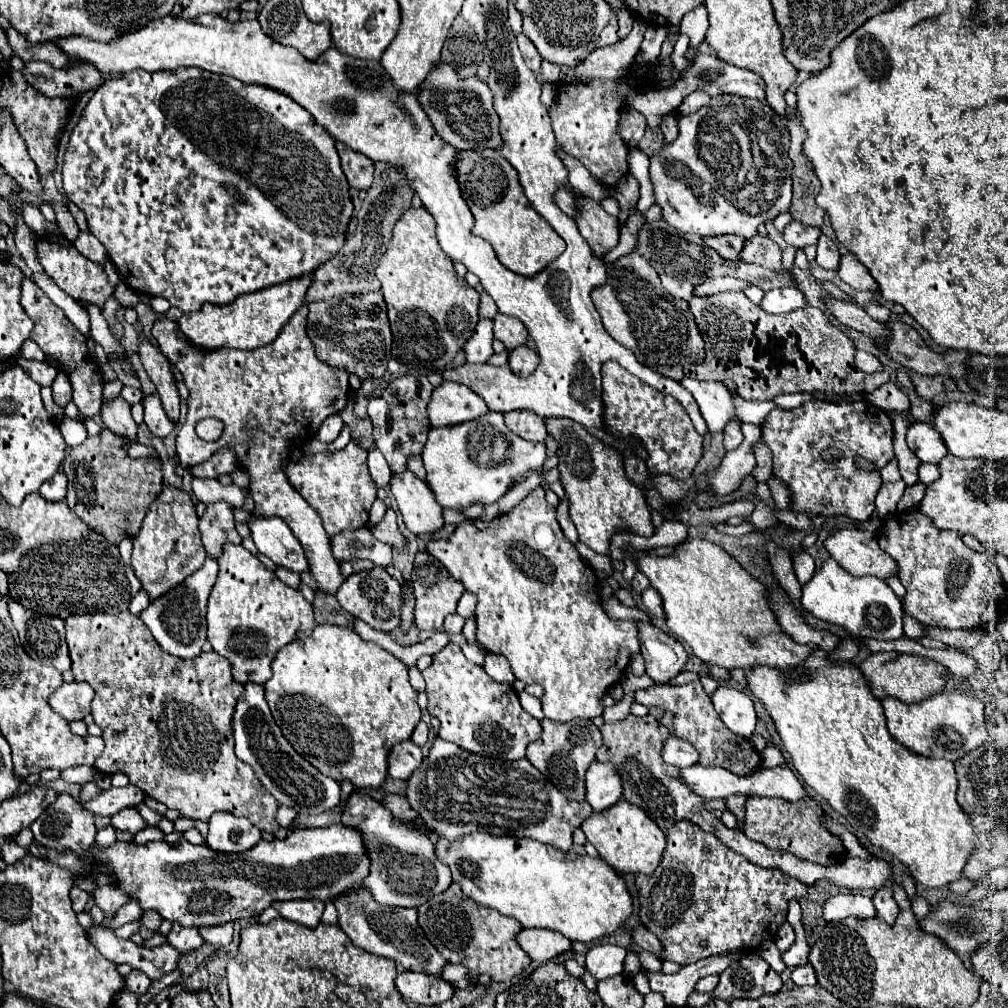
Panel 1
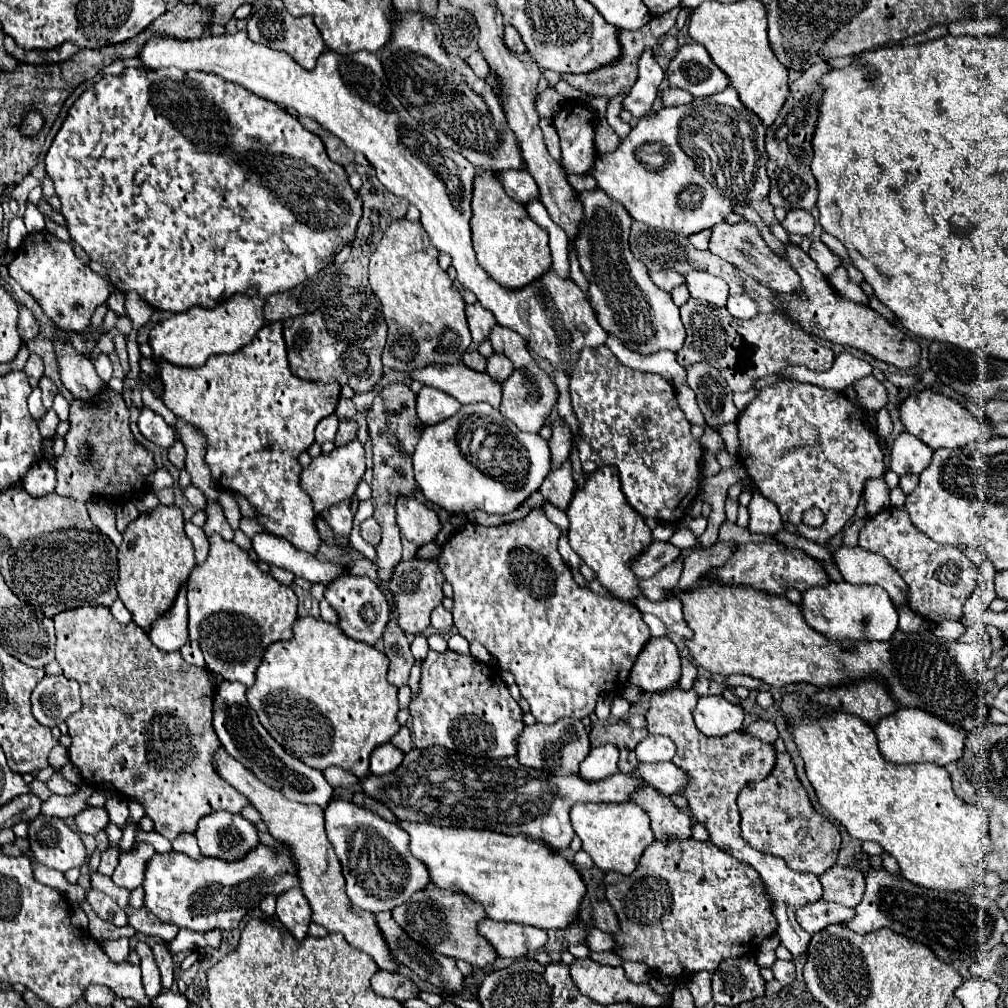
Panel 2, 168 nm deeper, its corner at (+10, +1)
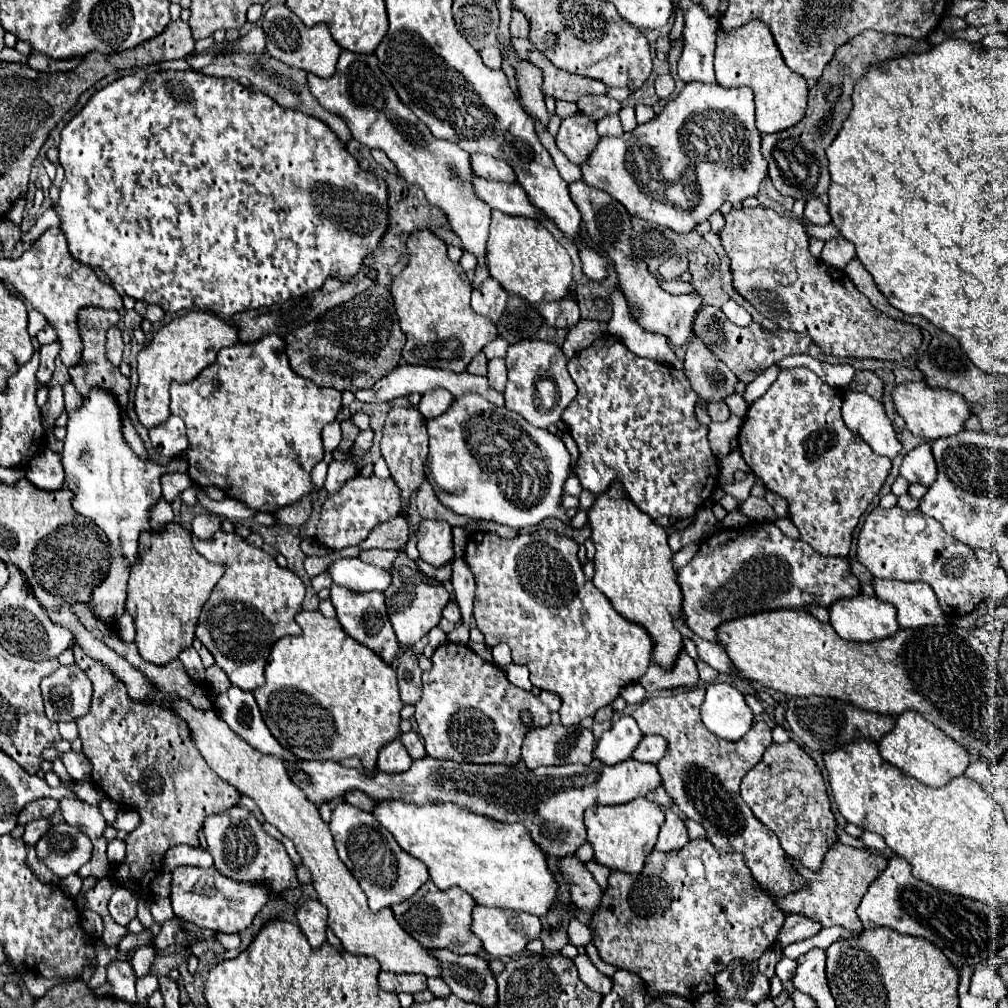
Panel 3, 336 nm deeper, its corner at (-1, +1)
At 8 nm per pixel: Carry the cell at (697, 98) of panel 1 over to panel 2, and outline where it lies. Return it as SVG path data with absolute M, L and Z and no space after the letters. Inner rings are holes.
M665 89L663 91L663 103L665 107L677 107L677 105L683 105L683 103L691 103L695 97L685 91L685 89Z

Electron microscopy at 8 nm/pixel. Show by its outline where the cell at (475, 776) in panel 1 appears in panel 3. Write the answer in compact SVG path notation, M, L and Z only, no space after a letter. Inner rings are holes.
M424 757L414 761L404 773L374 773L364 775L358 769L346 769L336 761L306 761L298 759L296 769L306 775L306 781L296 777L294 765L286 765L286 771L294 785L298 785L306 797L320 807L322 803L342 797L350 789L364 791L370 799L400 799L416 805L424 803L456 803L468 807L472 813L480 813L504 823L522 823L534 843L554 857L574 855L576 849L586 841L586 827L582 815L592 805L618 805L638 797L646 797L650 791L660 787L660 773L650 763L626 759L618 765L604 765L596 757L590 765L560 765L560 767L538 767L528 771L522 763L516 767L508 765L472 765L456 761L440 761Z

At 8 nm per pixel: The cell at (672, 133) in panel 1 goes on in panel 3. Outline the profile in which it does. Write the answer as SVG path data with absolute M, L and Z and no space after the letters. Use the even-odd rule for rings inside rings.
M584 95L578 99L578 109L592 121L600 121L608 113L618 113L622 107L618 101L606 97L606 95Z

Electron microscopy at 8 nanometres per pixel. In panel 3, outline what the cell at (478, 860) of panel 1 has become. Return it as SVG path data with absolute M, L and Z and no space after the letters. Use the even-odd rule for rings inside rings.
M384 799L376 801L372 815L380 821L384 829L388 829L396 843L404 847L406 853L420 859L430 873L430 879L440 891L448 891L450 887L460 887L468 895L474 897L478 905L484 907L500 907L512 911L524 911L532 915L544 915L548 907L554 905L556 899L556 881L546 865L546 855L536 847L528 829L520 823L500 823L484 815L468 813L464 807L454 803L440 803L440 805L414 805L398 799Z

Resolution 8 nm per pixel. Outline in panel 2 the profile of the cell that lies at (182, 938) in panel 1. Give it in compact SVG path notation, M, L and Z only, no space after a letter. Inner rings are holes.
M165 941L153 945L153 955L157 959L159 971L161 971L161 985L165 989L171 987L171 983L175 981L175 963L173 963L173 953L169 951L169 945Z

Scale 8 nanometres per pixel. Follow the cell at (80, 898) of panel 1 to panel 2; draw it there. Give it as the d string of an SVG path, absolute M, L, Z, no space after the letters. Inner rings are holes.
M82 902L79 907L89 917L88 931L94 939L106 941L119 938L131 938L136 933L136 930L130 925L116 927L110 922L103 921L96 915L89 903Z

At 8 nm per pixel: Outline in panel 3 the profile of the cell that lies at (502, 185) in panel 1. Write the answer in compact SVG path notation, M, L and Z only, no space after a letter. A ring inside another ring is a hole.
M492 211L490 235L486 241L490 275L512 295L520 295L530 303L564 299L572 283L572 261L568 251L540 223L528 217L512 217Z

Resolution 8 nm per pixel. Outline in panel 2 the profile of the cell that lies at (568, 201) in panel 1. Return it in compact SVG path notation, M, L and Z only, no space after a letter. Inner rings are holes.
M509 169L509 171L501 171L499 179L503 181L503 187L507 191L507 195L519 203L529 203L533 199L539 199L539 187L535 183L535 179L525 171L525 169Z

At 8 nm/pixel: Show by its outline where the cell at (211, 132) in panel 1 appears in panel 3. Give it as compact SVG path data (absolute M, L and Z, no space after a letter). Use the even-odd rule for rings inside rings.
M136 71L106 85L84 105L84 109L66 123L60 141L60 165L64 167L64 181L60 183L60 197L52 209L60 217L60 229L66 235L70 255L92 269L102 269L114 285L120 285L128 297L162 307L168 313L180 309L208 309L224 317L234 313L270 307L278 301L288 301L312 293L324 285L328 277L338 277L350 283L360 271L362 261L372 255L384 237L388 215L388 185L380 175L362 171L358 161L346 151L338 135L320 119L302 111L280 107L264 93L252 93L232 79L216 79L188 71Z

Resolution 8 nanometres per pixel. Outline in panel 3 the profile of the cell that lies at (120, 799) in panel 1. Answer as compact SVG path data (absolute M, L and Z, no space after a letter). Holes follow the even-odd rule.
M38 819L38 821L30 821L28 825L26 825L26 831L24 831L24 843L26 845L36 845L38 843L38 839L44 835L44 831L48 829L48 819Z

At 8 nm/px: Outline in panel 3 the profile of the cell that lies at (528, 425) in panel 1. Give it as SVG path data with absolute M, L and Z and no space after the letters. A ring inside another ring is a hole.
M520 341L520 343L508 347L508 353L506 353L504 361L506 361L506 369L508 369L508 381L506 381L506 391L504 391L506 407L520 413L530 425L540 427L540 429L546 429L548 425L558 423L564 407L578 393L576 385L574 385L574 381L572 381L572 377L566 369L568 359L562 351L562 347L556 345L556 343L548 343L548 341ZM546 379L550 381L552 387L558 387L548 405L540 397L540 391L536 389L538 385L542 385L540 381L546 381Z

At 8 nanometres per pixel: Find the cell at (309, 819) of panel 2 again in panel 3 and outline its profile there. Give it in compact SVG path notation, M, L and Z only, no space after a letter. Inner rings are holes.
M64 603L60 609L44 609L48 619L72 633L72 645L78 645L88 657L100 661L106 665L118 681L122 681L128 689L128 697L136 703L144 705L160 705L170 711L174 711L180 719L186 721L190 729L190 737L208 763L208 767L226 783L234 785L238 791L246 793L256 801L260 807L264 819L278 827L282 835L290 837L296 845L296 851L302 855L302 863L310 869L314 879L314 889L320 895L320 903L328 909L328 927L334 931L334 935L342 941L344 949L352 955L372 955L378 959L384 971L390 973L424 973L426 977L440 977L440 961L430 955L428 949L424 949L412 935L408 935L400 923L396 923L392 909L382 909L378 913L368 911L364 891L360 891L360 885L356 879L352 879L350 871L344 867L340 857L334 849L334 839L328 831L328 825L322 821L318 809L308 801L308 797L298 791L298 787L290 781L284 759L278 755L262 753L254 747L250 747L240 735L236 735L216 713L214 709L196 709L192 707L184 697L178 693L164 693L156 685L144 677L142 671L134 669L124 657L120 657L116 651L112 651L106 643L98 641L74 615L72 605Z

